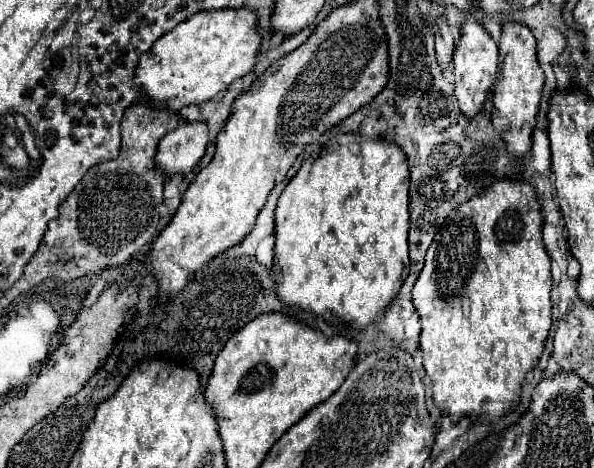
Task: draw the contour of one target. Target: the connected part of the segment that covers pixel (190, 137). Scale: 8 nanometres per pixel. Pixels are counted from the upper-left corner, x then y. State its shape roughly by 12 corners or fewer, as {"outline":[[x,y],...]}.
{"outline":[[182,123],[160,141],[154,165],[166,179],[204,157],[204,123]]}

